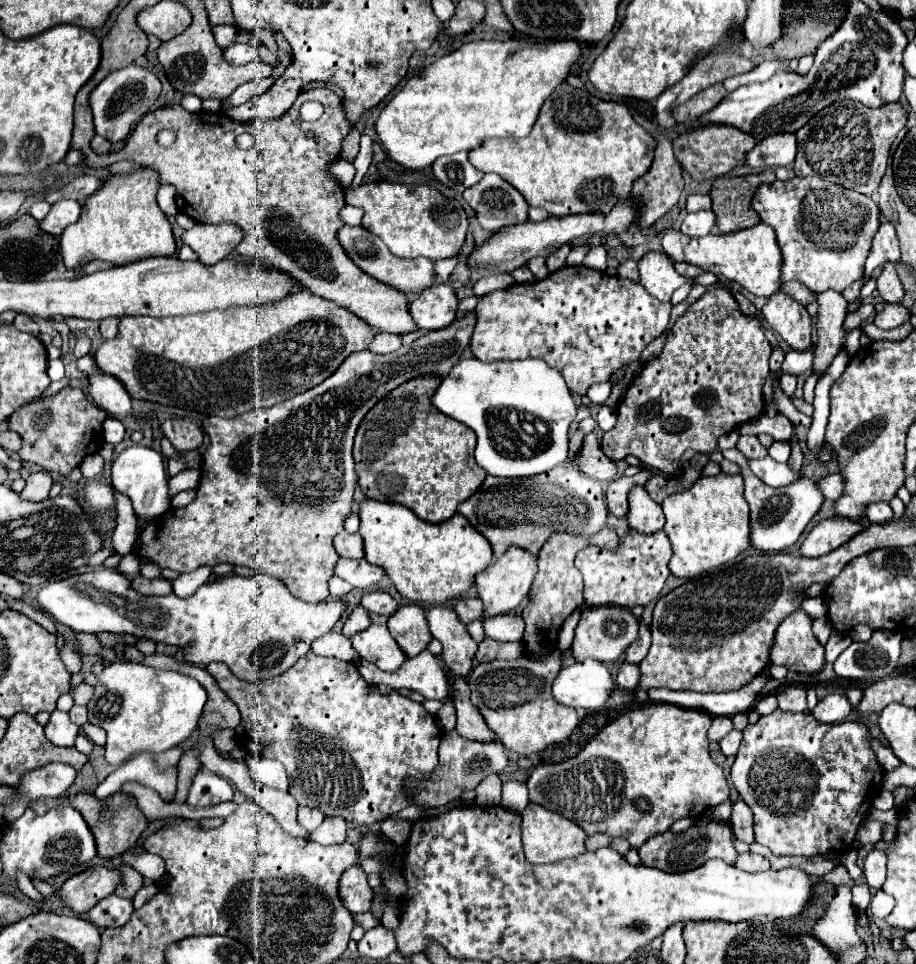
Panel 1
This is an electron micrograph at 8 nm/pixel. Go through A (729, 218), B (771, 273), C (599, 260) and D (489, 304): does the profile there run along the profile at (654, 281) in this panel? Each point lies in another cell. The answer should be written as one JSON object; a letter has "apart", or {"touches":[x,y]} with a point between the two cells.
{"A":"apart","B":{"touches":[668,256]},"C":"apart","D":{"touches":[652,295]}}

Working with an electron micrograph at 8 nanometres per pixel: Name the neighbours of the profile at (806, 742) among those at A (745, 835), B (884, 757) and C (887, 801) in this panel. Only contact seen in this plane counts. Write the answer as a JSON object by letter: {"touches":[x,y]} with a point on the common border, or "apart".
{"A":{"touches":[752,813]},"B":{"touches":[874,754]},"C":{"touches":[875,797]}}

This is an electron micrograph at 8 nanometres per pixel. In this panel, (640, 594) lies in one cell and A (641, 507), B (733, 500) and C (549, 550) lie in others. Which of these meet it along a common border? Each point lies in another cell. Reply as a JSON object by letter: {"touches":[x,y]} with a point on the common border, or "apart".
{"A":{"touches":[645,534]},"B":{"touches":[671,550]},"C":{"touches":[580,570]}}

